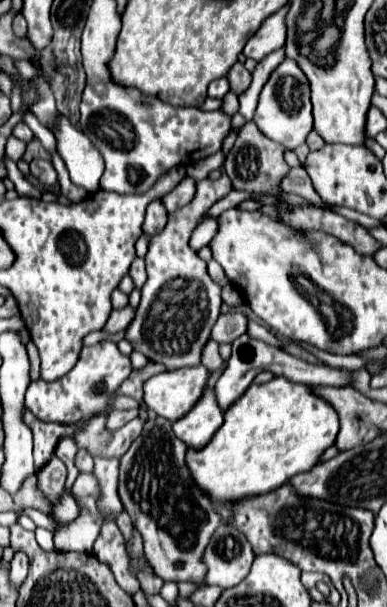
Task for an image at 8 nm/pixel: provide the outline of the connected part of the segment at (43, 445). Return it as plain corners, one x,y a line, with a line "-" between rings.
24,409
22,413
24,423
32,429
34,433
34,461
36,461
36,469
40,469
54,453
54,447
58,443
58,439
62,435
72,435
84,421
76,423
76,425
60,425
60,423
44,423
38,421
28,409

